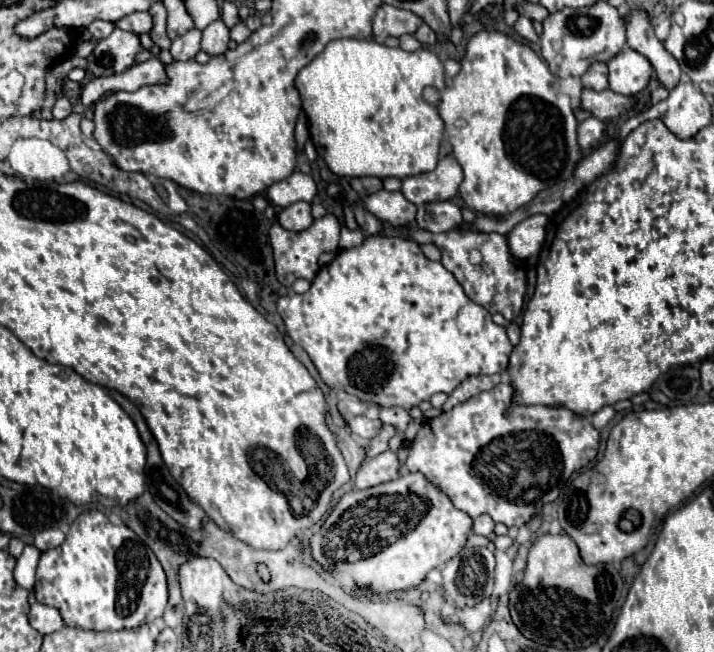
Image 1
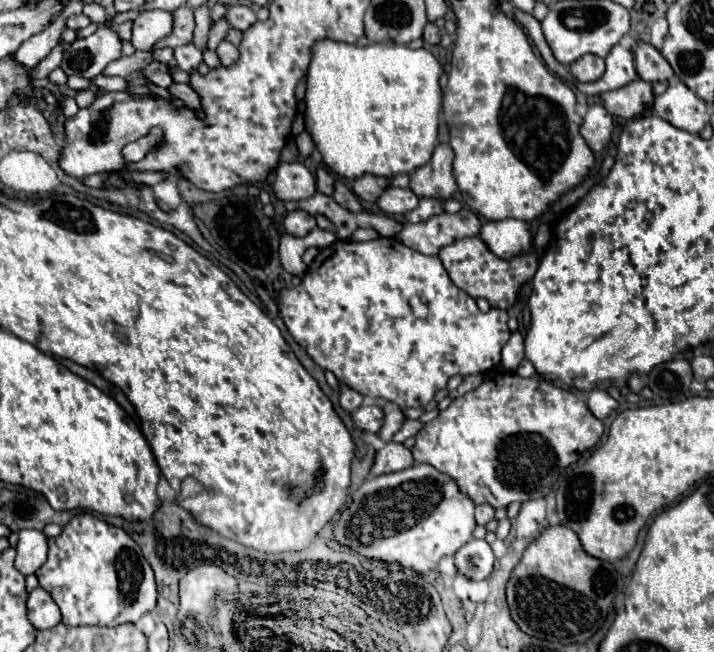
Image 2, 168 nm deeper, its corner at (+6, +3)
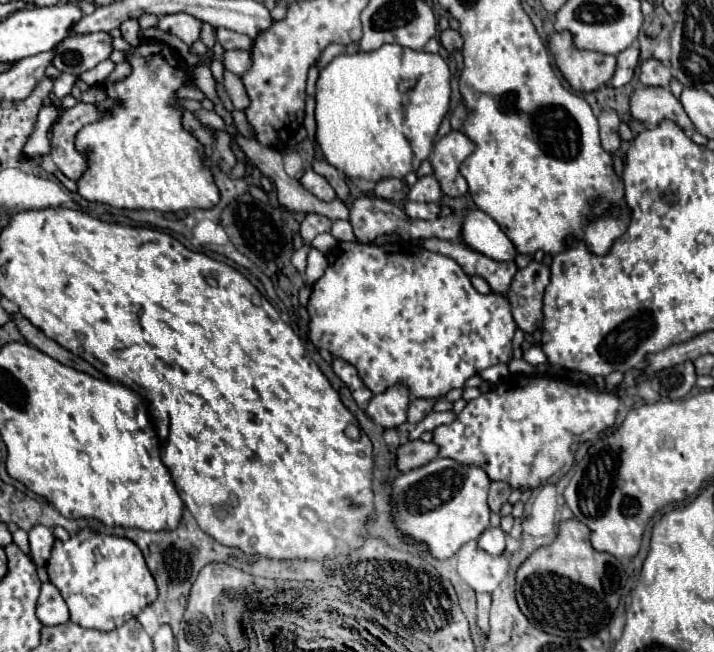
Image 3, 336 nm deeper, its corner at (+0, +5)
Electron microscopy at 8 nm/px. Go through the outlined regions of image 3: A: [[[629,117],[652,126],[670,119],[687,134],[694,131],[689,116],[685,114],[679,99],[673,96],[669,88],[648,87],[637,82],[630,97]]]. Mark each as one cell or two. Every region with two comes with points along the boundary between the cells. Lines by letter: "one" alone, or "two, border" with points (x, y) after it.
A: one

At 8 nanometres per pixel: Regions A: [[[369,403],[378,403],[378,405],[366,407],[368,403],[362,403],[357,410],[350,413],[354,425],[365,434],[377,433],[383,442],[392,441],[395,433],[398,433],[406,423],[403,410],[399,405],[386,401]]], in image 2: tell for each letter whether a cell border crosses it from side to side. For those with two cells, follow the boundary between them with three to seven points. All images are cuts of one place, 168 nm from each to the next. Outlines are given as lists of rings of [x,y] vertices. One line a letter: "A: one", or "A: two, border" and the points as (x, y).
A: two, border (381, 403), (383, 421), (378, 433)

